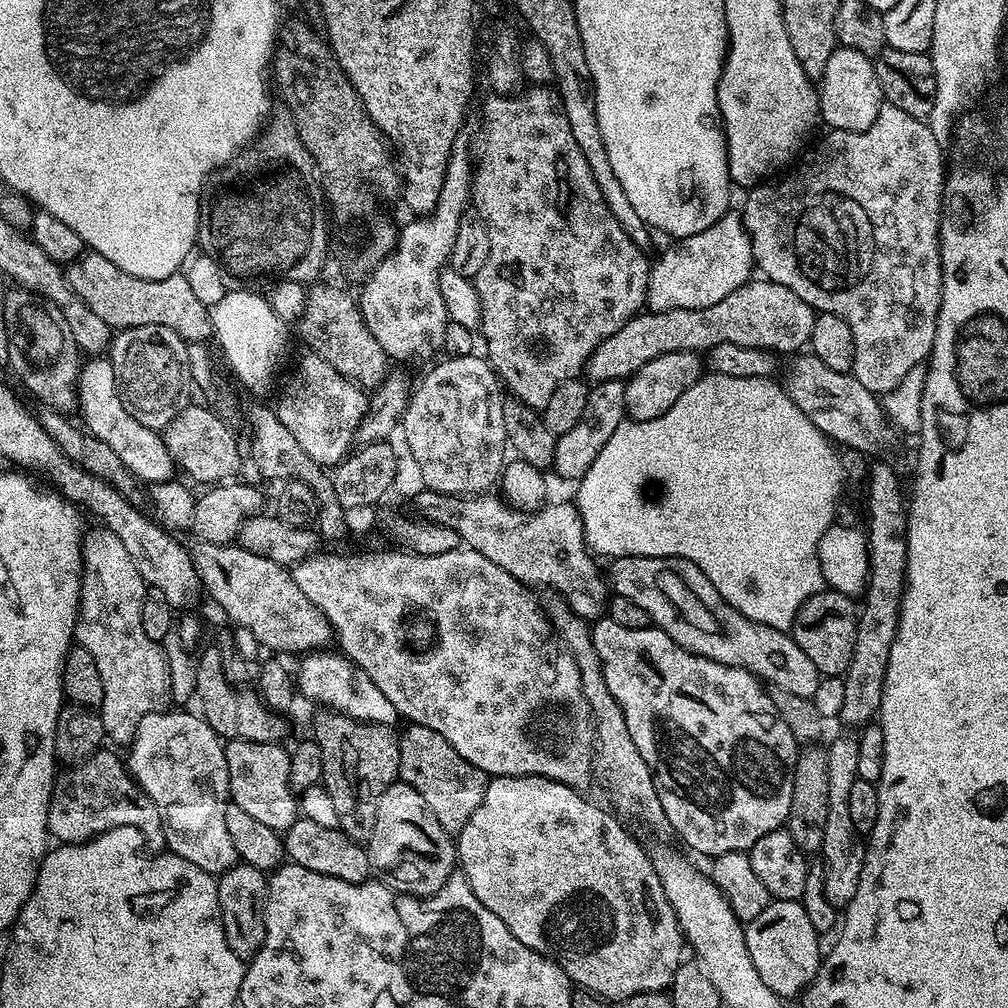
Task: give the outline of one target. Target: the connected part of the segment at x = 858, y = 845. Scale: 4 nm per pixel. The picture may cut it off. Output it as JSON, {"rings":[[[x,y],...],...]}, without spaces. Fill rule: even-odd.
{"rings":[[[840,736],[826,748],[826,778],[830,778],[830,806],[826,806],[826,834],[822,834],[819,855],[824,865],[824,889],[830,906],[837,910],[847,908],[858,890],[858,882],[864,865],[865,841],[861,833],[854,830],[850,819],[850,789],[858,779],[858,743],[848,736]]]}

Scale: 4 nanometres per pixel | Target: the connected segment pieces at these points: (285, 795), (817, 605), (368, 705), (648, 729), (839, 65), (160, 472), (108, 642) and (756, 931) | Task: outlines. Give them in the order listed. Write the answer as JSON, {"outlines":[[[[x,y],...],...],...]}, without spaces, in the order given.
{"outlines":[[[[230,740],[224,745],[226,754],[226,770],[228,771],[228,794],[231,803],[242,806],[250,818],[255,818],[265,826],[270,826],[278,833],[287,832],[288,828],[298,819],[298,796],[293,792],[290,782],[290,752],[283,743],[267,744],[253,740]]],[[[831,590],[812,595],[799,608],[790,635],[823,677],[841,676],[848,668],[853,656],[857,615],[858,608],[851,597]]],[[[308,654],[303,657],[298,672],[298,684],[304,687],[304,692],[312,700],[321,700],[321,705],[330,706],[331,711],[340,712],[355,720],[368,720],[371,724],[395,725],[398,713],[394,702],[374,686],[370,674],[362,670],[353,660],[343,654],[324,656],[328,654]]],[[[601,618],[591,625],[591,630],[594,650],[600,659],[606,686],[610,686],[610,694],[614,694],[618,706],[622,706],[622,714],[626,718],[626,730],[630,730],[630,738],[634,738],[634,746],[638,746],[638,754],[642,754],[642,758],[646,758],[650,766],[652,780],[656,784],[656,793],[662,802],[667,827],[672,827],[694,851],[701,852],[705,858],[721,856],[727,852],[747,852],[754,846],[754,842],[758,842],[758,838],[762,838],[762,834],[781,827],[790,814],[790,802],[794,790],[792,771],[796,765],[798,745],[794,734],[786,730],[765,685],[744,668],[735,668],[723,665],[722,662],[692,655],[655,626],[642,630],[630,630],[630,626],[618,626],[618,622]]],[[[838,46],[826,62],[826,70],[818,77],[820,119],[829,129],[837,132],[861,132],[878,118],[880,107],[886,103],[875,63],[858,50]]],[[[92,358],[81,367],[80,383],[78,385],[78,412],[84,415],[85,425],[83,424],[83,427],[89,433],[92,431],[91,435],[95,439],[101,440],[110,446],[110,449],[118,454],[118,458],[122,460],[138,481],[159,482],[173,479],[174,472],[172,471],[174,471],[174,465],[172,455],[168,453],[168,447],[164,445],[163,435],[159,431],[142,426],[142,422],[138,422],[138,418],[134,418],[130,414],[130,410],[126,410],[126,406],[122,406],[122,398],[118,394],[118,386],[114,382],[114,366],[111,359]]],[[[96,526],[93,532],[82,536],[82,571],[80,574],[80,615],[76,618],[75,643],[94,658],[98,674],[102,674],[102,702],[98,709],[104,723],[104,735],[109,741],[127,745],[136,735],[138,722],[151,712],[165,711],[173,703],[171,696],[170,666],[164,649],[142,630],[142,602],[146,585],[138,566],[126,554],[126,546],[118,542],[118,534]]],[[[773,899],[758,918],[747,921],[744,930],[746,950],[750,950],[754,970],[758,970],[762,982],[766,982],[766,986],[770,986],[770,990],[781,998],[799,997],[816,977],[822,959],[820,940],[799,900]]]]}

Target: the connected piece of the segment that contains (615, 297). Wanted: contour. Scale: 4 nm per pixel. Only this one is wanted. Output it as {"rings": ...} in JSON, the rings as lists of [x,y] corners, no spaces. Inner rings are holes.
{"rings":[[[528,86],[515,94],[492,94],[480,112],[480,129],[476,132],[476,141],[472,144],[472,198],[471,207],[486,222],[490,234],[490,258],[486,258],[486,266],[478,270],[474,277],[476,293],[480,299],[480,326],[484,332],[482,344],[488,347],[486,359],[490,363],[503,387],[508,388],[513,397],[526,406],[542,410],[546,402],[550,402],[550,394],[558,390],[562,382],[579,377],[585,371],[588,360],[598,350],[598,346],[616,331],[626,326],[629,319],[645,307],[648,298],[648,274],[650,260],[618,226],[614,214],[606,206],[602,198],[602,190],[598,190],[598,182],[594,182],[594,174],[590,174],[590,166],[586,166],[586,158],[582,158],[582,150],[578,150],[578,142],[574,142],[574,134],[570,134],[570,122],[566,122],[564,107],[560,104],[559,92],[548,86]]]}

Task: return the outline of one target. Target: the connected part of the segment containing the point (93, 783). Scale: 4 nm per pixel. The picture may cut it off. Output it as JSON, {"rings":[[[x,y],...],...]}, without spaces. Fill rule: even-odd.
{"rings":[[[101,750],[64,771],[57,775],[48,803],[48,835],[53,841],[82,844],[118,826],[141,830],[157,827],[158,806],[140,791],[121,757],[119,760],[114,753]]]}

